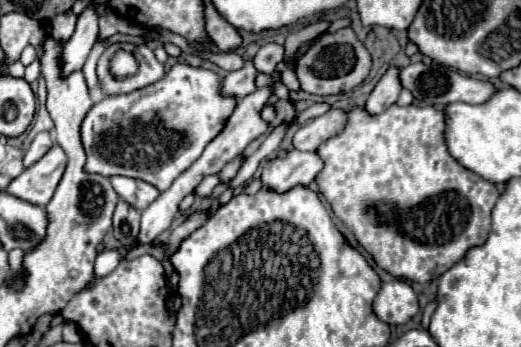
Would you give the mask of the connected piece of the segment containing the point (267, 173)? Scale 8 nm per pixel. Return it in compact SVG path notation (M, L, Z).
M289 151L283 159L271 159L263 165L261 185L275 193L287 193L291 187L309 185L321 171L323 161L317 153Z

